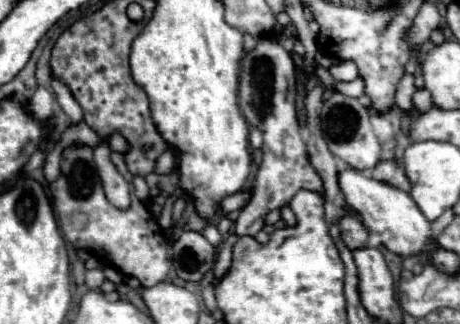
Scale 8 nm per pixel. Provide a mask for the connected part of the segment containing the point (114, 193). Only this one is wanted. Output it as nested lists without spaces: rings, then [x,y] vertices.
[[[101,142],[95,148],[95,166],[99,170],[99,178],[103,182],[103,190],[109,202],[117,206],[119,210],[127,210],[129,208],[129,184],[125,182],[125,178],[119,174],[119,170],[111,162],[109,152],[111,152],[109,144]]]

